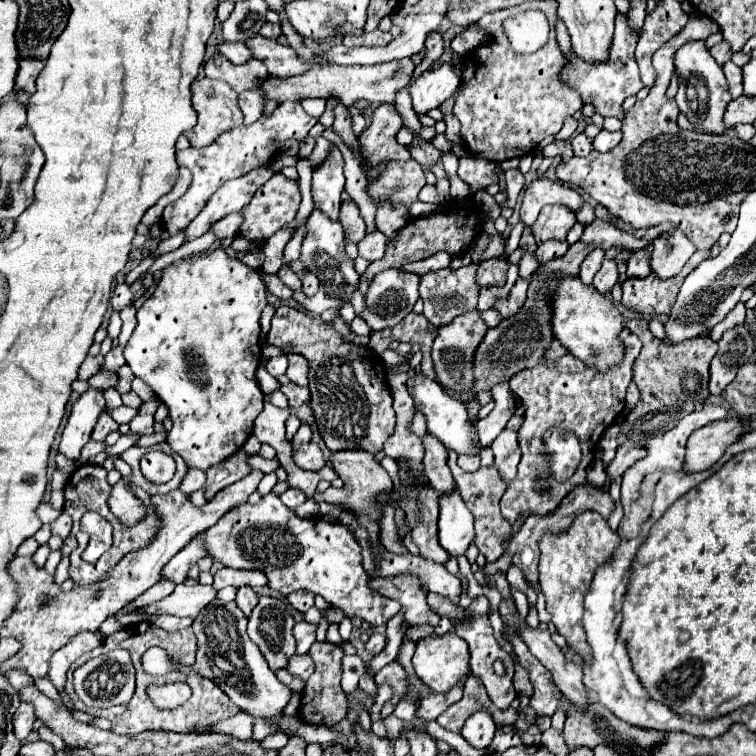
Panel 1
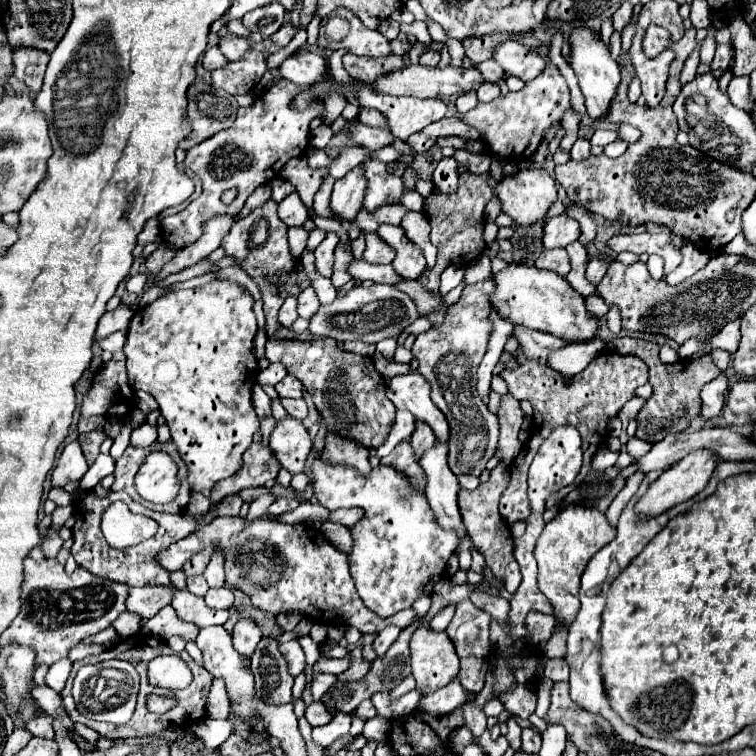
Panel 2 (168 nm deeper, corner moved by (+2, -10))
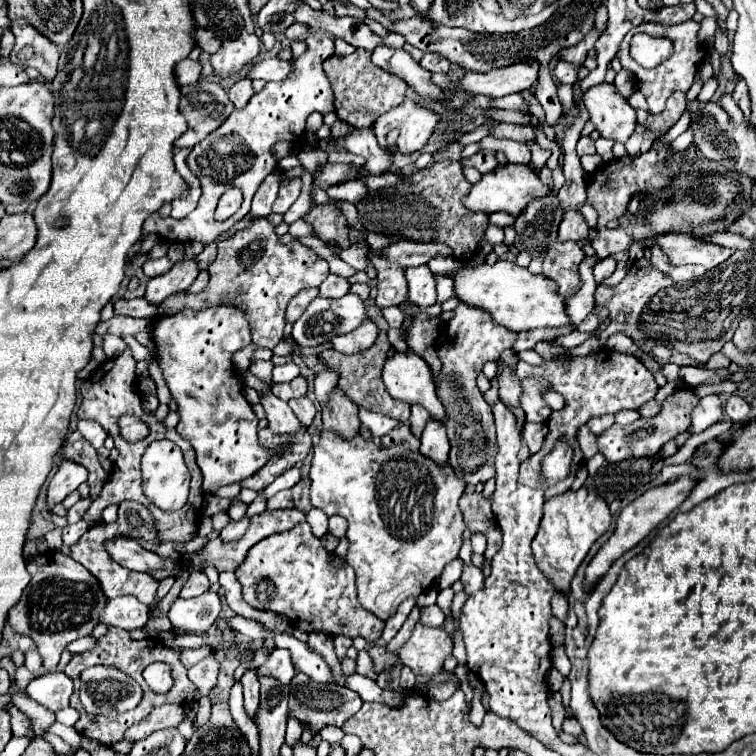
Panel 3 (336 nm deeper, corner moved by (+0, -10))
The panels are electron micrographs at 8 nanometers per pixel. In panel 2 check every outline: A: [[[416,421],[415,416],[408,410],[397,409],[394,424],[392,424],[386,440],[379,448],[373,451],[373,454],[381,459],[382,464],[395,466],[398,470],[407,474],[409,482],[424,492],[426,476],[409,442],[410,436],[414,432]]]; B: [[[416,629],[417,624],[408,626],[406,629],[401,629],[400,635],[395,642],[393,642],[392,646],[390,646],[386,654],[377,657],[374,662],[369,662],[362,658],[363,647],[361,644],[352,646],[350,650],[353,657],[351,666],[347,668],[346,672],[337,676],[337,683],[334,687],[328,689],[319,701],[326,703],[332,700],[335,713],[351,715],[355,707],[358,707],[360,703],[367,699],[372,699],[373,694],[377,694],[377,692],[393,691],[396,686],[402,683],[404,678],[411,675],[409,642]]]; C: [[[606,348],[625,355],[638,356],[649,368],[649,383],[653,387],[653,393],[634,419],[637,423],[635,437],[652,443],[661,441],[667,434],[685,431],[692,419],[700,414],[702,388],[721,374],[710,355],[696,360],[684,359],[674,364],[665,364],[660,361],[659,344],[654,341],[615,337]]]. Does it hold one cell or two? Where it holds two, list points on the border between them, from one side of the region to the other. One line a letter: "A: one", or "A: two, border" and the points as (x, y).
A: two, border (408, 440), (400, 441), (381, 459)
B: two, border (373, 662), (361, 678), (337, 683)
C: one

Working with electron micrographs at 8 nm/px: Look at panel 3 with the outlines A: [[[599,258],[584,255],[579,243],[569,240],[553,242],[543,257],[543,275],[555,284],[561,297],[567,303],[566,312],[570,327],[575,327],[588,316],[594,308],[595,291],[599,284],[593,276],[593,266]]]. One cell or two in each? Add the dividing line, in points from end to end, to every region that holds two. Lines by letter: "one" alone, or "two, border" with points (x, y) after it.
A: two, border (585, 255), (577, 266), (578, 288), (567, 301)

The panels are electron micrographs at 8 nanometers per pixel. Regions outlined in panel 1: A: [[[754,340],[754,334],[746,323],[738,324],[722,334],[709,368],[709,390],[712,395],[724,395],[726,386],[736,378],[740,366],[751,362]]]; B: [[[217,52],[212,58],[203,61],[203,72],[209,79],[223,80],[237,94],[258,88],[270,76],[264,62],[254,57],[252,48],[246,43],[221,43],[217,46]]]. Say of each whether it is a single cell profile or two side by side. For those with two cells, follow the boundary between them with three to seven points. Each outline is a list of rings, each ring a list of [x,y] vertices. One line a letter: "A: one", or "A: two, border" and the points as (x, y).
A: one
B: two, border (218, 53), (220, 52), (237, 64), (244, 63), (251, 57), (254, 58)

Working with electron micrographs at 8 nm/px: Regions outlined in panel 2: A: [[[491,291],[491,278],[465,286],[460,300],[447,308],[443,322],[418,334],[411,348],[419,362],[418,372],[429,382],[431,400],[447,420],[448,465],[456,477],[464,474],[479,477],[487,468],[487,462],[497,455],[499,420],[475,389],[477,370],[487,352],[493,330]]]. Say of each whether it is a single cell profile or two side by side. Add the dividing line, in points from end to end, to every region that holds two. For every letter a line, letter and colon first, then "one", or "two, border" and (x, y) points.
A: one

